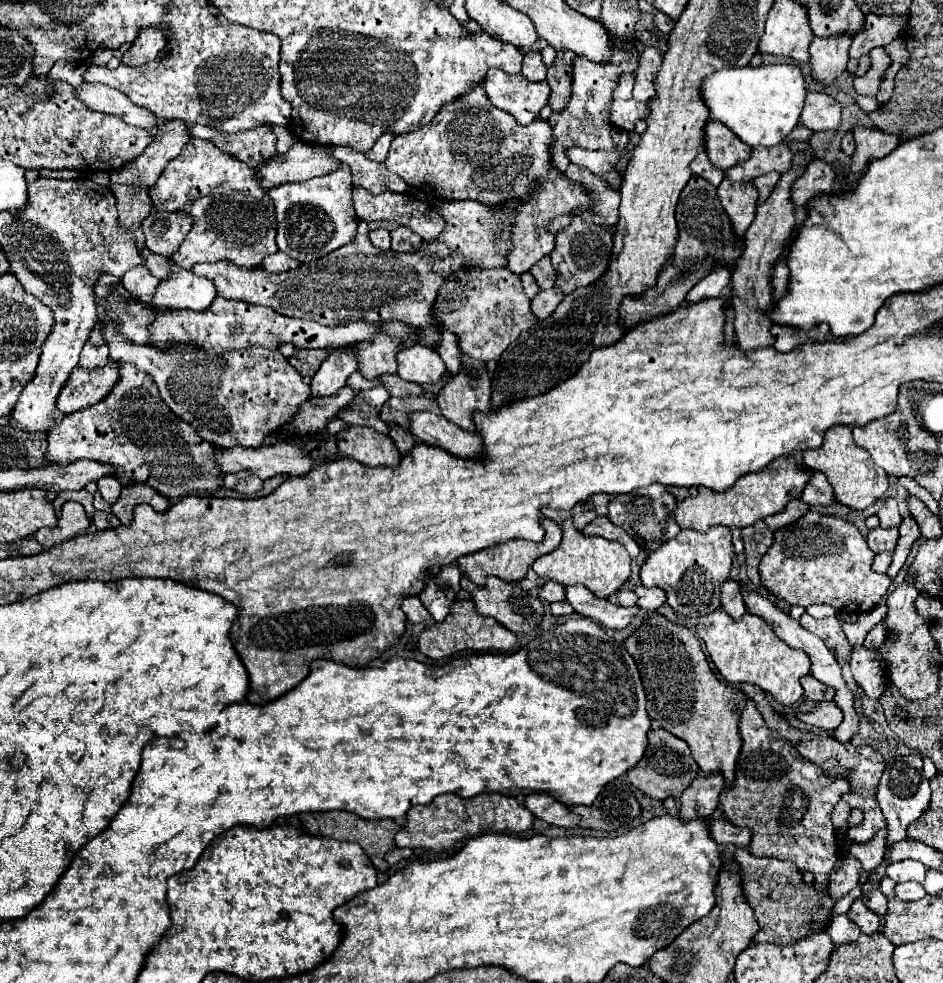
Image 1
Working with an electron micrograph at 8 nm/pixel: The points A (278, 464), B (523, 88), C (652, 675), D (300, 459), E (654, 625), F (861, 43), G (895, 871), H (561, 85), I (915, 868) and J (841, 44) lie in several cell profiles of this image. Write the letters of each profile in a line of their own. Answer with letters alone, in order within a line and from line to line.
A D
B
C E
F
G I
H
J

